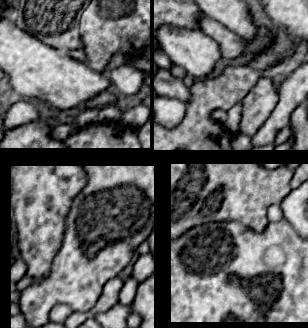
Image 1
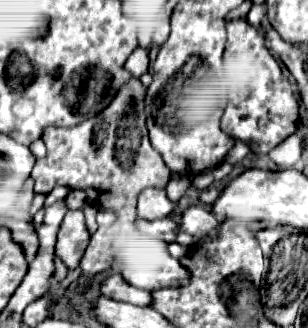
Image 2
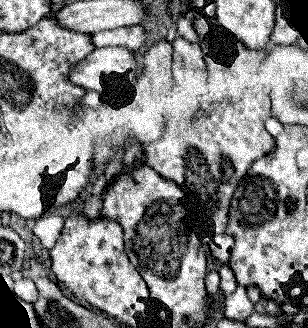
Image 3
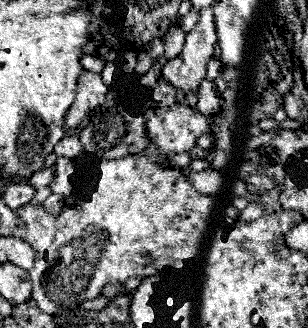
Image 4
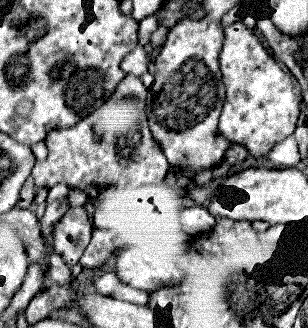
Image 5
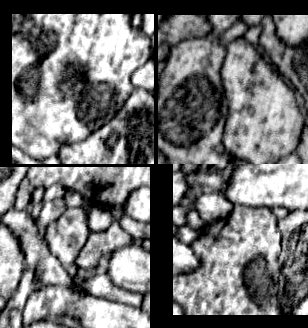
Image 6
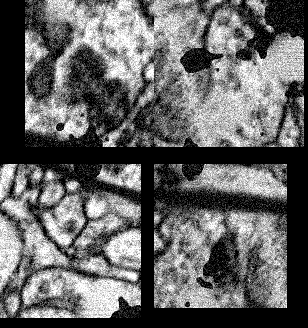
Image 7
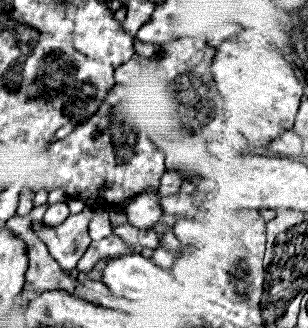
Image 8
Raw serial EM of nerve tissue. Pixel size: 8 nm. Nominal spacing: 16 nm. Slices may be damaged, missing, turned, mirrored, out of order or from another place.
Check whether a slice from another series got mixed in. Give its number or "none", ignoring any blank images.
4

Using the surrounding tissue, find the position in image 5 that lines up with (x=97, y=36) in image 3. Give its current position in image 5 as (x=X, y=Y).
(x=143, y=302)

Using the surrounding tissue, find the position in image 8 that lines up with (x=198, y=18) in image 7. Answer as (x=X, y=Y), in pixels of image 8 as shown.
(x=206, y=47)

